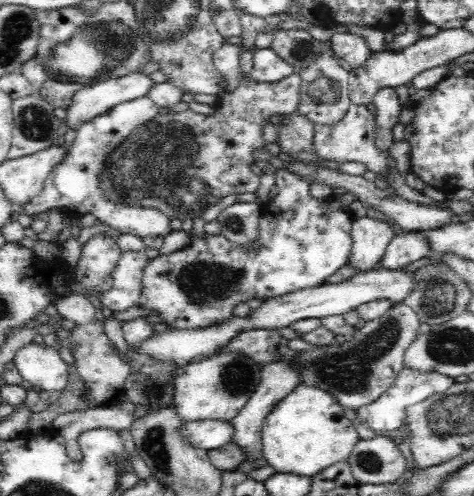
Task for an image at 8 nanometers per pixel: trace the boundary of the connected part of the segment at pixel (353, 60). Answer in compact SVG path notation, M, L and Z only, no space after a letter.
M337 31L329 39L329 42L335 56L344 58L350 64L350 68L355 69L362 66L372 56L365 39L351 32L342 33Z

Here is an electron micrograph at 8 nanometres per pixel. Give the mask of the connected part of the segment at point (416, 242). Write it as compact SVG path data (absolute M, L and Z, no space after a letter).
M404 232L396 235L388 244L384 257L382 258L382 268L394 271L403 269L421 258L430 255L430 243L426 239L424 232Z

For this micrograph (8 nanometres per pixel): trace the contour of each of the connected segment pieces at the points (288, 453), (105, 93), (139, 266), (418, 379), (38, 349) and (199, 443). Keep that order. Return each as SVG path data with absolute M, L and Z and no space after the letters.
M298 384L263 422L263 457L275 473L294 474L314 479L325 467L345 461L360 440L354 423L343 414L343 406L330 391L318 386Z
M139 71L118 78L104 77L77 90L71 104L62 110L61 115L65 117L68 128L77 129L84 122L104 114L121 102L147 96L153 86L149 75Z
M124 250L113 272L113 286L99 298L107 313L125 311L137 304L144 268L148 266L145 250Z
M403 366L396 380L376 400L356 409L356 418L373 430L376 434L397 435L397 428L405 422L407 408L426 400L432 394L443 393L456 383L454 378L440 374L439 371L420 371L415 367Z
M26 344L13 356L24 384L36 391L63 391L68 382L68 367L55 348L46 344Z
M197 419L184 424L182 435L196 447L214 450L231 442L234 436L234 423L231 419Z

